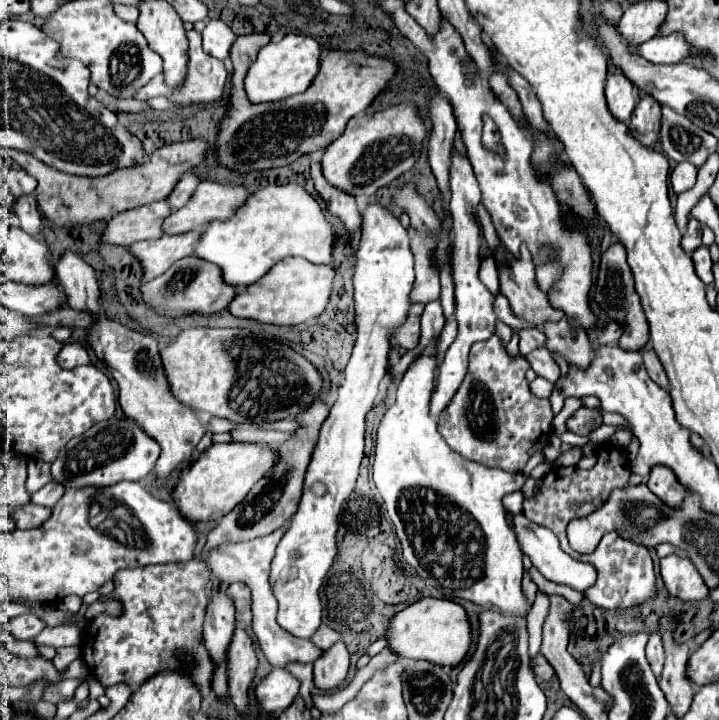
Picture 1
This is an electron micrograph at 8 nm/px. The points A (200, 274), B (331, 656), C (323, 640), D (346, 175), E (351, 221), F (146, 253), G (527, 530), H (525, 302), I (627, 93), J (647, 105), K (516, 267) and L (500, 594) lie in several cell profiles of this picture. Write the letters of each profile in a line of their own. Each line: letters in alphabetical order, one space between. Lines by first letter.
A
B
C
D
E
F
G
H K
I
J
L

